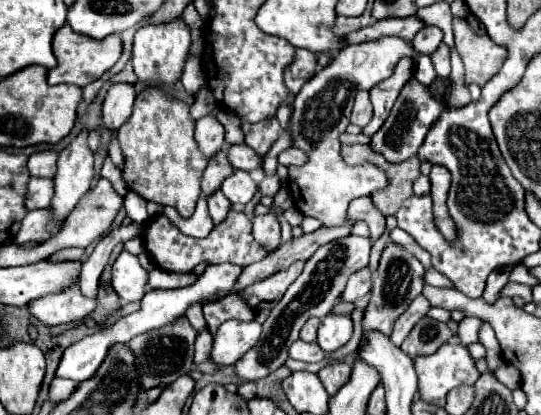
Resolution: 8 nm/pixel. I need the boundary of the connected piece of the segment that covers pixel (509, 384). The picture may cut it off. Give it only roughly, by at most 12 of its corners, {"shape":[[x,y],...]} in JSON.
{"shape":[[510,364],[494,372],[510,390],[520,388],[520,372]]}

